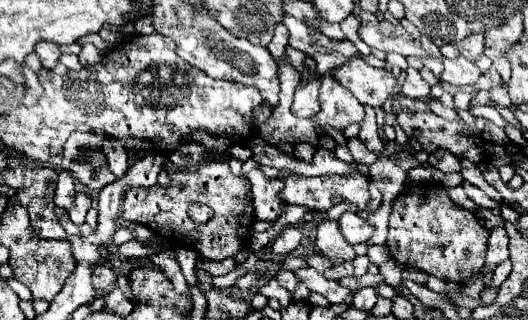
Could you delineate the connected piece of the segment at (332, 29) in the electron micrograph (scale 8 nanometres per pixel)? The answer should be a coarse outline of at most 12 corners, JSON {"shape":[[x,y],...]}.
{"shape":[[307,19],[308,26],[315,26],[330,39],[346,39],[338,23]]}

